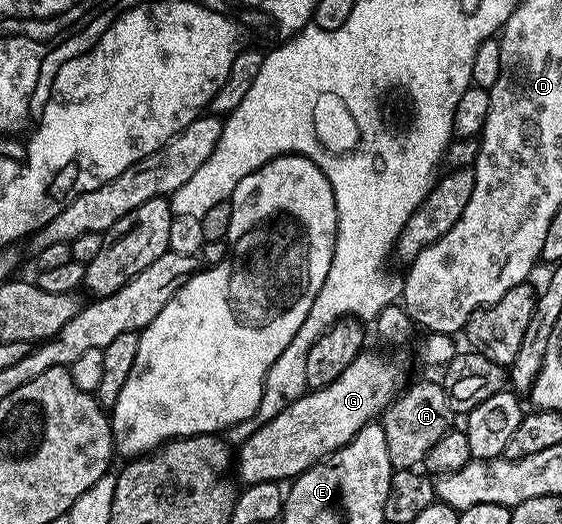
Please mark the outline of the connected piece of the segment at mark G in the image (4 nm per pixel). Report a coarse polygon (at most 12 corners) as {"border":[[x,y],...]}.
{"border":[[370,352],[237,450],[238,481],[282,483],[337,452],[400,390]]}

